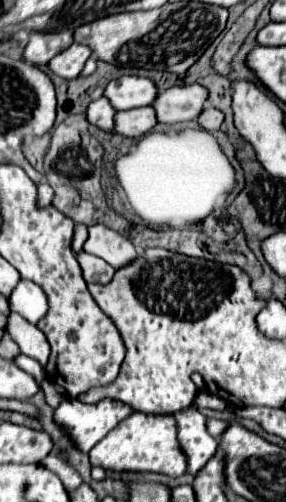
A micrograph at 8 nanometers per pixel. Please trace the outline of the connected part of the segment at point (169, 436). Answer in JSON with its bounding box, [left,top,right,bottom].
[90,413,187,477]

